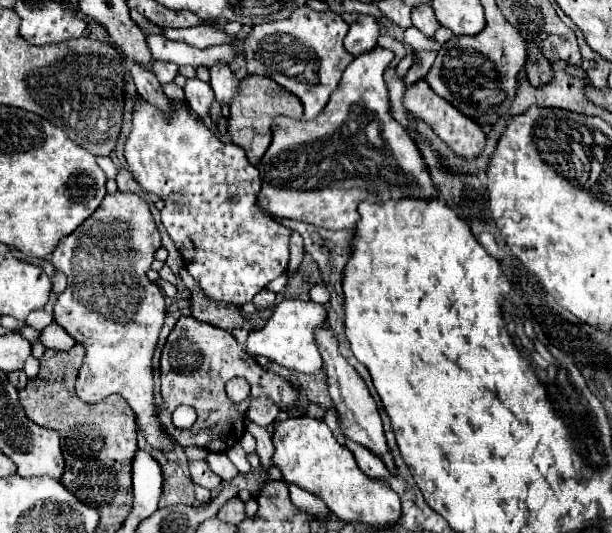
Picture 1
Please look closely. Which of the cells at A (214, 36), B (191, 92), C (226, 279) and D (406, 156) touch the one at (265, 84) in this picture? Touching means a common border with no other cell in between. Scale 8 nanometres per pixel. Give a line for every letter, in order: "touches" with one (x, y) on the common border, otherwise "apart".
A: apart
B: apart
C: touches (245, 153)
D: touches (271, 132)

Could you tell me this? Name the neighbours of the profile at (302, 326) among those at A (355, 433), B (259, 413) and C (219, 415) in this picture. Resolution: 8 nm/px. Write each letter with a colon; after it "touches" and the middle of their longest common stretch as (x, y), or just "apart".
A: touches (317, 345)
B: apart
C: touches (247, 352)

